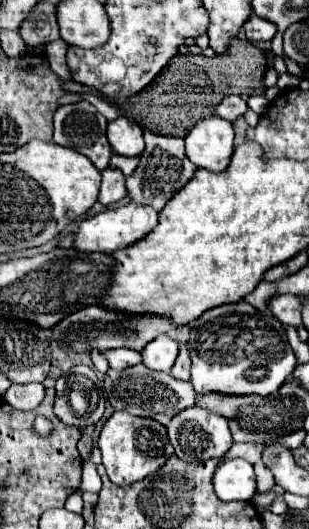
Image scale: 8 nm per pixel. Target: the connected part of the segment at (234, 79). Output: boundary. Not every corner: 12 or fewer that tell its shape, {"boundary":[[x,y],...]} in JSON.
{"boundary":[[234,37],[216,57],[176,55],[112,101],[146,131],[186,137],[228,93],[266,91],[264,53]]}

